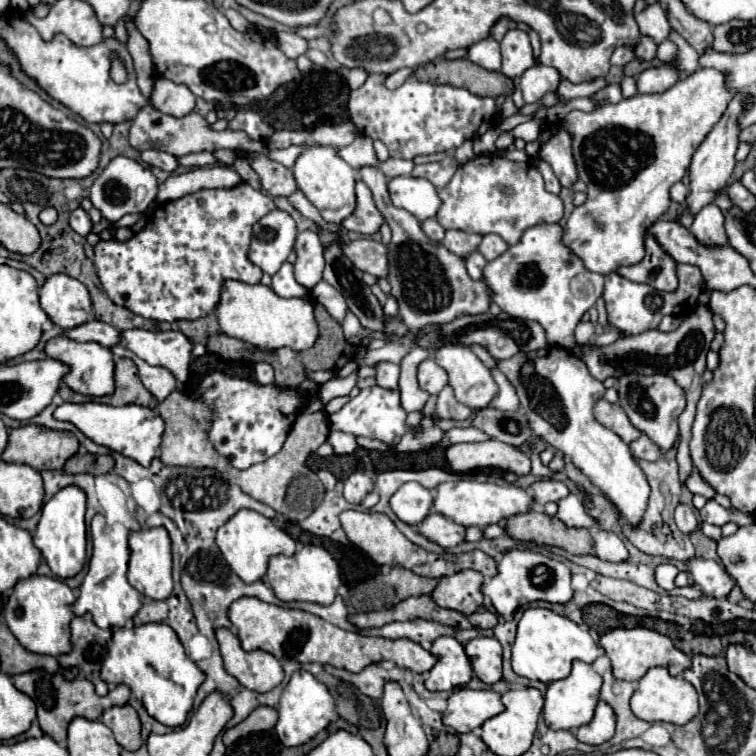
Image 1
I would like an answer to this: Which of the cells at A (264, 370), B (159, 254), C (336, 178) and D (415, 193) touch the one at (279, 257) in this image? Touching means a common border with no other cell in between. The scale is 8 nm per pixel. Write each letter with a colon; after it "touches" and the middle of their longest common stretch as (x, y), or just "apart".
A: apart
B: touches (251, 238)
C: apart
D: apart

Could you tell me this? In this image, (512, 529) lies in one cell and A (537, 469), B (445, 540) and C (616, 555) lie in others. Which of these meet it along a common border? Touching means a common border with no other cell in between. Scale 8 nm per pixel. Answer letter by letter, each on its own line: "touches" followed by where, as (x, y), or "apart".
A: apart
B: apart
C: touches (592, 541)

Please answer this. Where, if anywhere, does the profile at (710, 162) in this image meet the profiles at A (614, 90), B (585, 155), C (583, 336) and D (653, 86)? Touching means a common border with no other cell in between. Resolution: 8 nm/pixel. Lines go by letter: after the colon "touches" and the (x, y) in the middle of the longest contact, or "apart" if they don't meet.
A: apart
B: touches (710, 132)
C: apart
D: apart

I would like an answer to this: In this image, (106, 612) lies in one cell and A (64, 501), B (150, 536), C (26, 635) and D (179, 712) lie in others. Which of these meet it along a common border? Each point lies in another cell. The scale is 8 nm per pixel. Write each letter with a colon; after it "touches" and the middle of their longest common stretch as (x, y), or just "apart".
A: touches (88, 545)
B: touches (126, 569)
C: touches (73, 604)
D: touches (120, 627)

